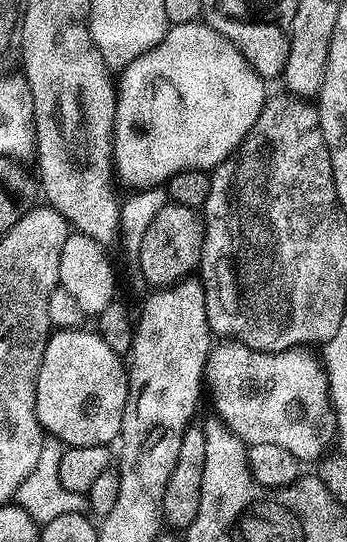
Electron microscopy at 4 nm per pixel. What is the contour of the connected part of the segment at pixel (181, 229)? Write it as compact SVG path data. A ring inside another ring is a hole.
M169 203L153 215L149 231L141 239L141 251L137 258L139 269L151 287L175 285L190 278L198 270L203 250L203 219L196 210Z

